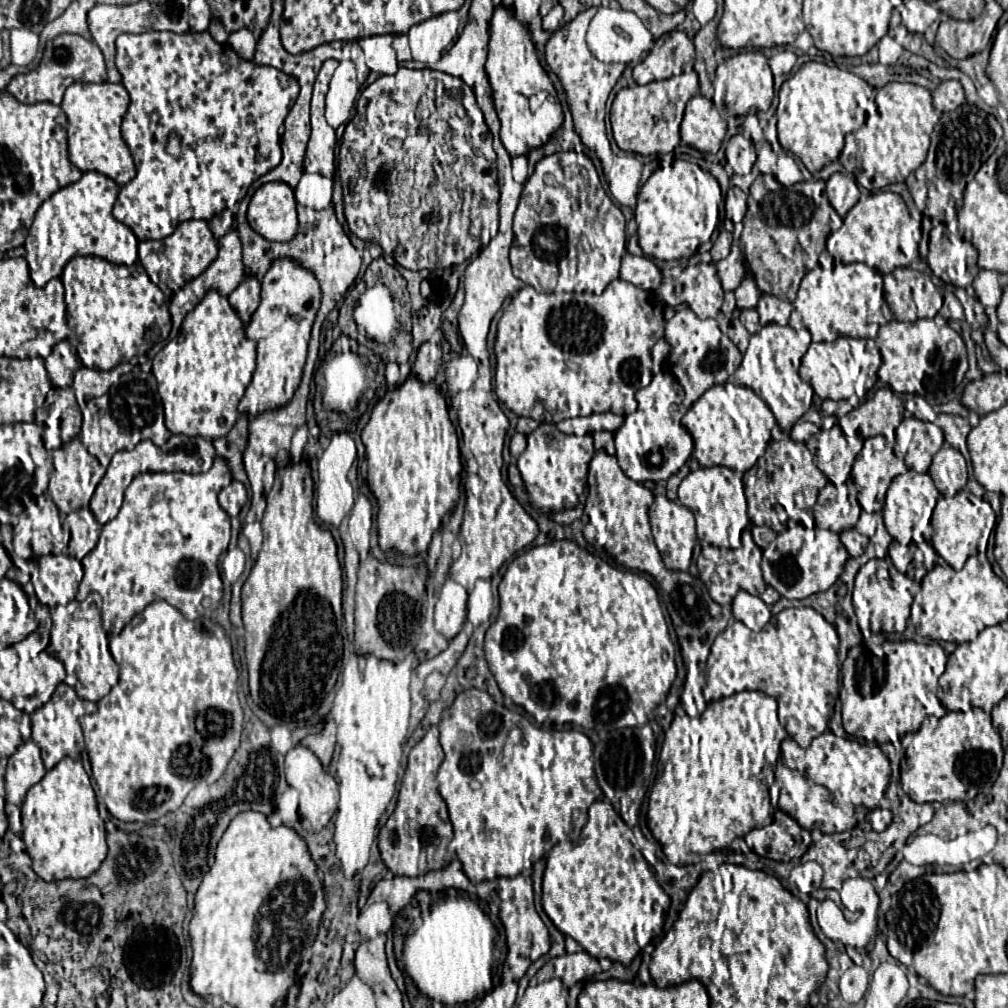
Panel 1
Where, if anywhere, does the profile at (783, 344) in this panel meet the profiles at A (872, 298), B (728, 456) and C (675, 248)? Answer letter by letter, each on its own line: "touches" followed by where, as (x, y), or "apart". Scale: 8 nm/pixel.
A: touches (800, 329)
B: touches (758, 398)
C: apart

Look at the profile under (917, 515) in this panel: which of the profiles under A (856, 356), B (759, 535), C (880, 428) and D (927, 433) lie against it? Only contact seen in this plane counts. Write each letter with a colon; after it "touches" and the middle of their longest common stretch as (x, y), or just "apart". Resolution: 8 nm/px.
A: apart
B: apart
C: apart
D: touches (917, 472)

